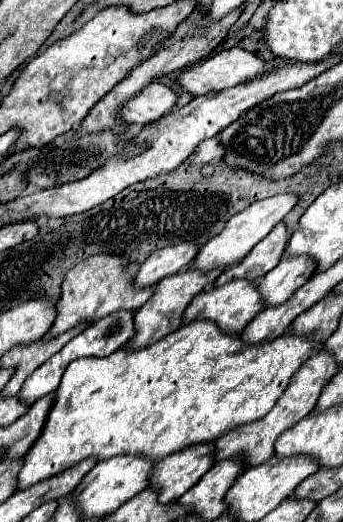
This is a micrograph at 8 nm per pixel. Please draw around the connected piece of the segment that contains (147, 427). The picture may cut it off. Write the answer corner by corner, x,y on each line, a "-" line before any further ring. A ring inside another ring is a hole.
191,321
191,323
185,323
183,327
179,327
177,331
169,333
165,339
145,347
145,349
139,349
139,351
115,351
107,357
85,357
85,359
77,359
73,363
69,363
69,367
65,369
65,375
61,377
61,387
57,387
57,391
53,393
55,395
55,401
49,409
49,415
47,415
47,421
43,425
43,431
41,435
37,437
37,441
31,445
31,449
27,451
27,455
23,457
23,465
21,465
21,471
17,473
17,491
23,491
39,481
45,481
45,479
51,479
71,467
75,467
77,463
81,463
83,459
97,459
97,461
103,461
103,459
111,459
115,455
143,455
151,461
159,461
171,453
177,453
189,445
197,445
197,443
213,443
215,439
219,439
221,435
229,433
231,429
235,427
241,427
241,425
249,425
253,421
259,421
273,405
275,401
281,397
281,393
285,391
289,379
293,377
293,373
311,357
313,353
313,341
311,339
299,339
299,337
293,337
293,335
283,335
283,337
277,337
275,341
269,341
269,343
263,343
261,347
257,345
243,345
239,335
221,335
221,331
217,329
217,325
213,321

